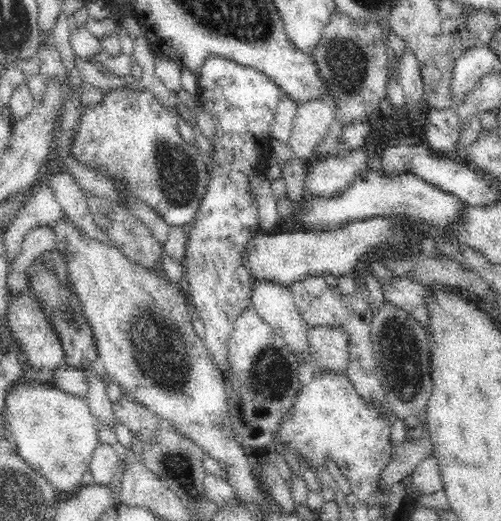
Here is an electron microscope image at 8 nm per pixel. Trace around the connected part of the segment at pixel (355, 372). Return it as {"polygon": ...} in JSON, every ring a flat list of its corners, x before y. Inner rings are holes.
{"polygon":[[323,275,310,276,302,281,293,283,290,287,295,306,299,314,310,326,342,326,348,340,348,367,347,376,355,385,356,391,366,402,378,402,384,406,385,417,390,421,394,417,393,408,386,400,386,392,380,385,377,372,377,363,373,356,371,342,372,307,366,300,365,292,340,293,337,286,327,283]]}

